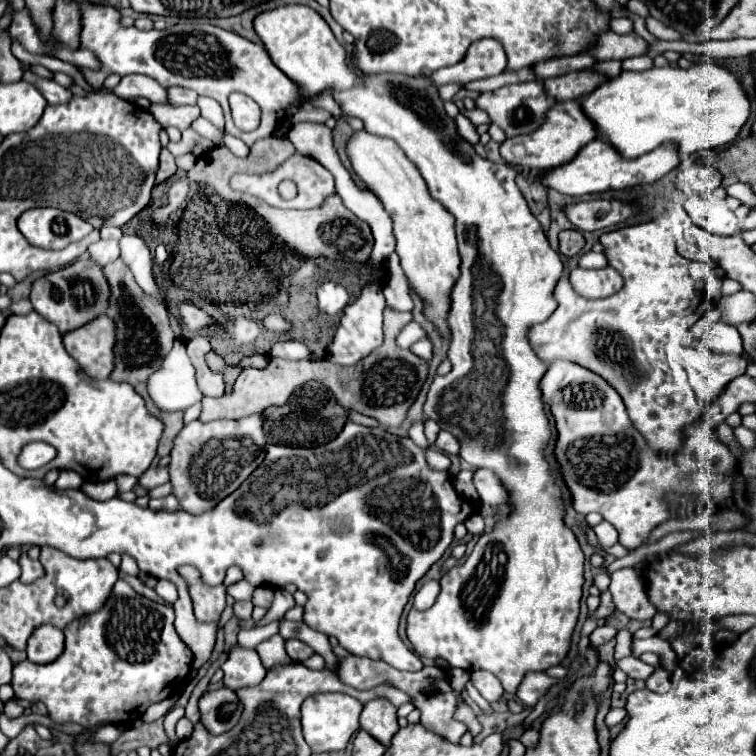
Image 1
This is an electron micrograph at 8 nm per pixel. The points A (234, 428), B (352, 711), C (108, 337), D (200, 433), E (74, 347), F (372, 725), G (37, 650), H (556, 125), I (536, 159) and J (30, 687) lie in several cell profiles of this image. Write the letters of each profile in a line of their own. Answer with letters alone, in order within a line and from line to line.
A D
B
C E
F
G
H I
J

